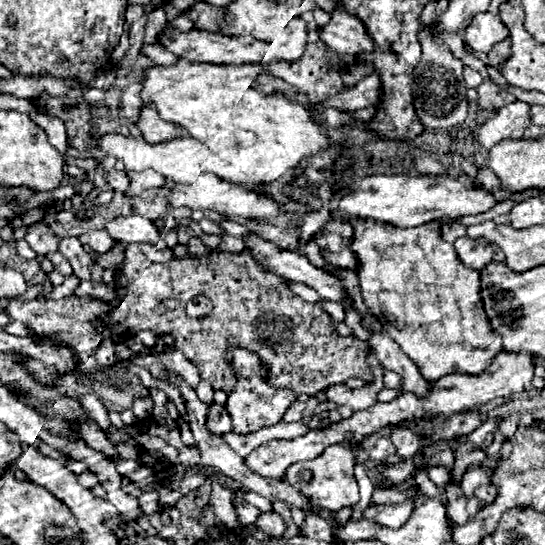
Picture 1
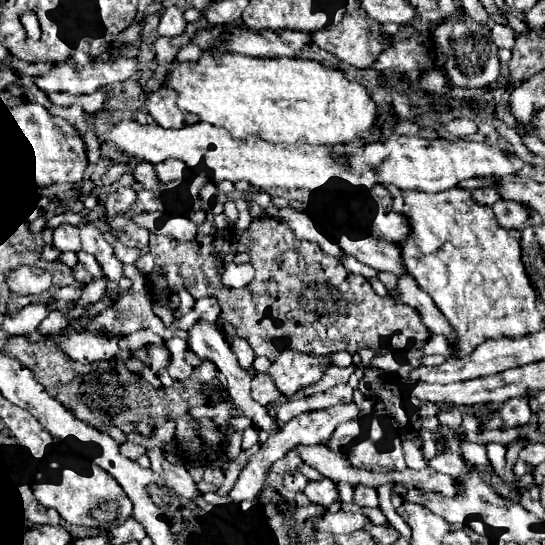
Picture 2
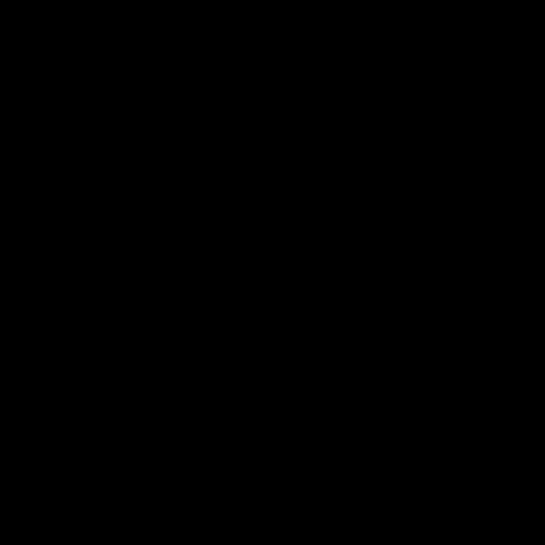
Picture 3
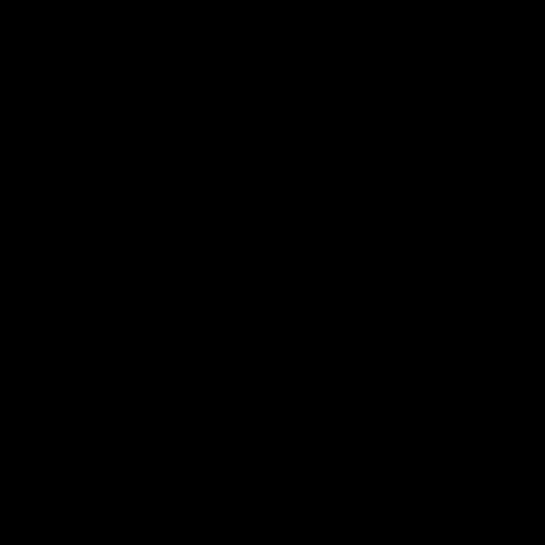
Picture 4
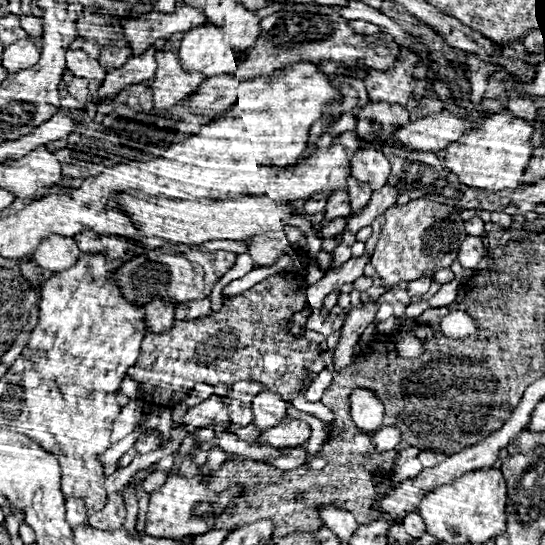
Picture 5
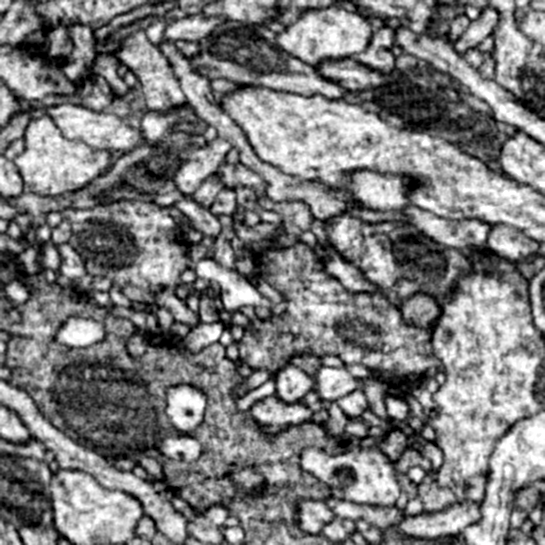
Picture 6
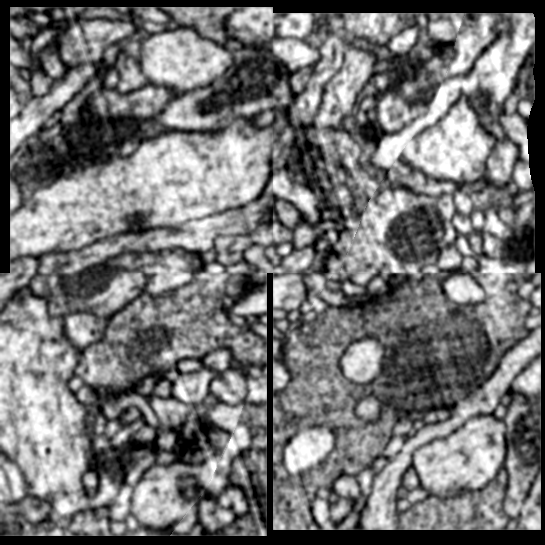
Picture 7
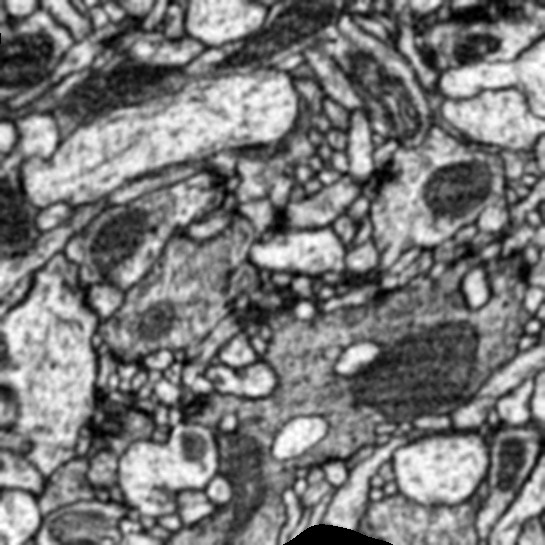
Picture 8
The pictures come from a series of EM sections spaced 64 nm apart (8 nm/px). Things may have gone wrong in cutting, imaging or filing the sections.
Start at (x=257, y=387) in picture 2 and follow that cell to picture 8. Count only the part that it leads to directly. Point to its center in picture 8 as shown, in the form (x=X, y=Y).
(x=256, y=382)

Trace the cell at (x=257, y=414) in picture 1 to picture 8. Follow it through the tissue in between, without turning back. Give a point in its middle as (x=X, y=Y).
(x=238, y=355)

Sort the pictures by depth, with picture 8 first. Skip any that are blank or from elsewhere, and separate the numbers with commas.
8, 7, 6, 5, 2, 1

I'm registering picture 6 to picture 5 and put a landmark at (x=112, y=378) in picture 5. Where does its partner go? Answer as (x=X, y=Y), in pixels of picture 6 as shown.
(x=450, y=363)

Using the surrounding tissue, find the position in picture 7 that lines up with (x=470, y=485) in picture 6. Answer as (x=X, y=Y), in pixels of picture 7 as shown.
(x=53, y=508)

